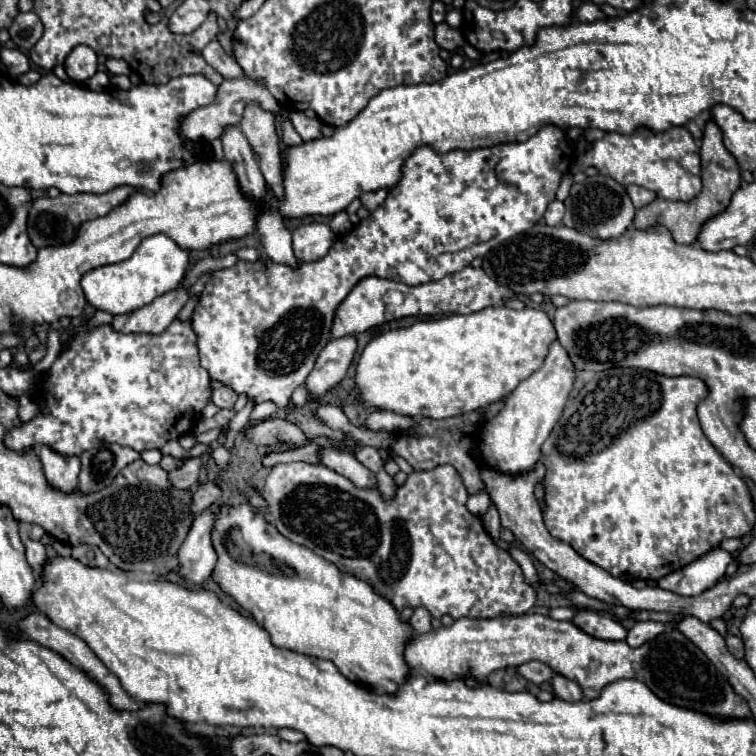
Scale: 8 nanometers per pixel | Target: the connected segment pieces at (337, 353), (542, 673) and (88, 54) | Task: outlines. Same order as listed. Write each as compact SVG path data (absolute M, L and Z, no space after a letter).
M341 337L327 343L327 347L321 351L317 359L317 365L313 367L311 375L305 381L307 395L311 401L321 399L329 389L343 381L353 361L355 349L357 349L355 337Z
M541 661L523 663L521 667L517 667L517 673L531 683L545 683L545 681L551 681L551 677L555 675L555 671L551 671L551 667L547 667Z
M87 45L75 47L69 53L67 61L65 61L65 71L67 71L67 75L71 79L75 79L79 83L93 77L95 71L97 71L97 55L95 55L95 51L91 47L87 47Z

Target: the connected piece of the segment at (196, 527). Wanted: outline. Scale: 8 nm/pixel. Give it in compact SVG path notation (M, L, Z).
M215 501L209 505L191 525L191 531L179 549L179 575L183 575L189 583L203 583L207 577L211 577L217 553L211 543L211 531L215 527L215 521L221 511L221 501Z

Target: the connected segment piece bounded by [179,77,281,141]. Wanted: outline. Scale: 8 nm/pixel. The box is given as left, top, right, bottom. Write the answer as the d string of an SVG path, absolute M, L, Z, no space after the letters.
M243 77L243 79L225 79L225 81L219 85L217 97L215 97L215 101L213 101L211 105L199 107L199 109L191 111L189 115L181 117L181 121L179 121L179 135L181 135L183 139L189 139L189 141L213 141L213 139L217 139L217 137L221 135L223 127L227 127L227 125L237 125L237 123L241 121L243 109L245 109L245 105L247 105L249 101L261 103L263 109L273 111L273 113L277 113L277 111L281 109L281 107L277 107L275 97L273 97L263 85L255 83L253 79L249 79L249 77Z

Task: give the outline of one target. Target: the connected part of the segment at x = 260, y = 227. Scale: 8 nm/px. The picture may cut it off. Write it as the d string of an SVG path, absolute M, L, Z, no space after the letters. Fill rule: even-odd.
M265 209L257 219L257 233L263 239L263 247L275 263L287 263L295 267L295 255L291 249L291 233L285 229L283 219L275 209Z

